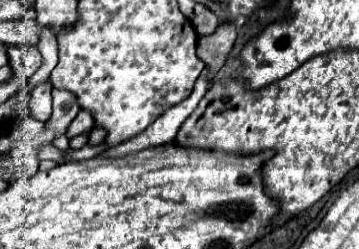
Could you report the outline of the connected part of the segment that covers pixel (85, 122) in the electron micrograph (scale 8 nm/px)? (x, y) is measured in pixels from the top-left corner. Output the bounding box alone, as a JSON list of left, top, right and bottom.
[67,109,95,139]

